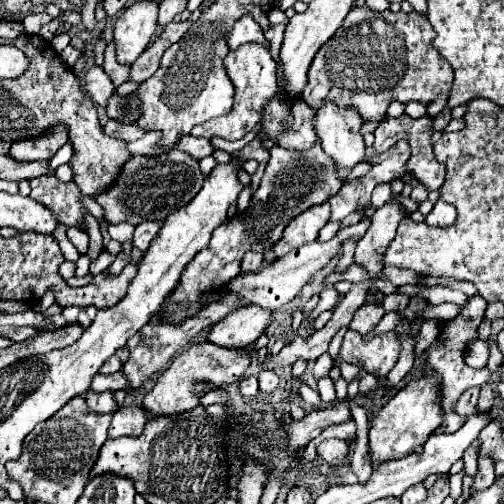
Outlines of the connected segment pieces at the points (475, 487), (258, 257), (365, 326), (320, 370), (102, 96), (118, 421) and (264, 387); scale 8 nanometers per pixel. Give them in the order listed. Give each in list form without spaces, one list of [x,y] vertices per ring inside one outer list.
[[[480,458],[480,460],[478,460],[478,468],[480,468],[480,470],[478,470],[478,474],[476,474],[476,478],[474,478],[474,482],[472,482],[470,490],[468,490],[470,496],[474,496],[476,492],[482,492],[482,490],[486,490],[486,488],[490,488],[490,484],[492,484],[494,478],[496,478],[492,460]]]
[[[246,252],[246,256],[242,258],[242,272],[256,272],[262,266],[262,260],[262,254]]]
[[[374,302],[374,304],[364,304],[362,308],[358,308],[358,312],[354,314],[352,322],[350,322],[350,330],[356,330],[360,334],[366,334],[370,332],[378,320],[384,316],[384,308],[380,302]]]
[[[326,352],[320,356],[313,368],[313,374],[316,379],[320,379],[329,375],[331,368],[333,367],[333,360],[331,356]]]
[[[94,66],[86,72],[86,92],[100,106],[108,104],[110,96],[116,92],[110,76],[104,72],[102,66]]]
[[[124,406],[114,412],[112,424],[108,430],[108,438],[120,438],[120,436],[140,436],[146,424],[146,412],[142,412],[142,406]]]
[[[260,372],[260,390],[262,392],[274,392],[278,388],[278,376],[276,372]]]

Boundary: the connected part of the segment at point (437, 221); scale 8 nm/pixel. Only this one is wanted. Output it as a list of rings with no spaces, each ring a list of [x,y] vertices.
[[[438,200],[434,204],[434,210],[426,216],[424,222],[428,226],[434,226],[434,228],[450,228],[456,222],[456,208],[452,204]]]

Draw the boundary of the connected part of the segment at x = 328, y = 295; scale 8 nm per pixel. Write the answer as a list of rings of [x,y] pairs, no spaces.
[[[334,288],[324,290],[324,292],[320,294],[320,302],[318,302],[318,306],[316,306],[316,312],[310,314],[310,320],[316,320],[318,314],[324,312],[324,310],[334,310],[336,304],[338,304],[338,300],[340,300],[340,292],[338,292],[338,290],[334,290]]]

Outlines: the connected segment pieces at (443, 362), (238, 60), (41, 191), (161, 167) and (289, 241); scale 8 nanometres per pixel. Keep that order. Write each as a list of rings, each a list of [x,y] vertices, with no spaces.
[[[474,294],[468,298],[468,302],[460,308],[460,314],[456,318],[450,318],[450,320],[444,320],[440,324],[440,334],[438,338],[424,350],[426,354],[426,362],[434,368],[434,372],[440,376],[440,388],[442,388],[441,406],[444,410],[444,422],[442,427],[445,433],[454,433],[464,422],[466,418],[460,418],[454,414],[454,404],[458,400],[458,396],[470,388],[470,386],[482,386],[484,382],[488,382],[490,378],[490,372],[488,370],[476,370],[476,368],[470,368],[466,362],[464,362],[464,356],[466,356],[466,350],[468,346],[478,340],[478,326],[480,322],[484,320],[484,310],[486,310],[486,300],[482,300],[480,294]]]
[[[242,44],[240,48],[232,50],[224,58],[224,68],[236,88],[236,98],[234,98],[234,108],[230,114],[222,118],[214,118],[210,122],[195,126],[191,134],[195,137],[212,138],[220,136],[224,140],[240,140],[244,134],[248,134],[260,120],[262,116],[262,106],[274,96],[278,90],[276,84],[276,60],[270,56],[270,52],[260,46],[260,44]]]
[[[38,176],[38,180],[30,180],[32,192],[30,198],[40,200],[46,208],[50,208],[50,212],[54,212],[54,216],[58,216],[58,222],[66,224],[66,226],[76,226],[82,224],[82,214],[84,214],[84,206],[80,204],[80,190],[74,182],[60,182],[56,176]]]
[[[172,150],[158,156],[132,156],[122,164],[122,172],[118,172],[118,180],[110,184],[110,188],[98,192],[94,200],[104,208],[104,218],[110,224],[130,222],[138,226],[144,220],[164,220],[174,208],[182,208],[190,198],[202,188],[204,174],[198,170],[198,160],[188,156],[186,152]]]
[[[318,204],[314,208],[308,208],[308,212],[302,212],[302,216],[290,220],[286,232],[282,232],[282,240],[274,244],[274,254],[282,258],[290,250],[298,250],[304,244],[314,242],[318,230],[328,222],[328,216],[330,216],[330,204],[322,204],[322,206]]]

